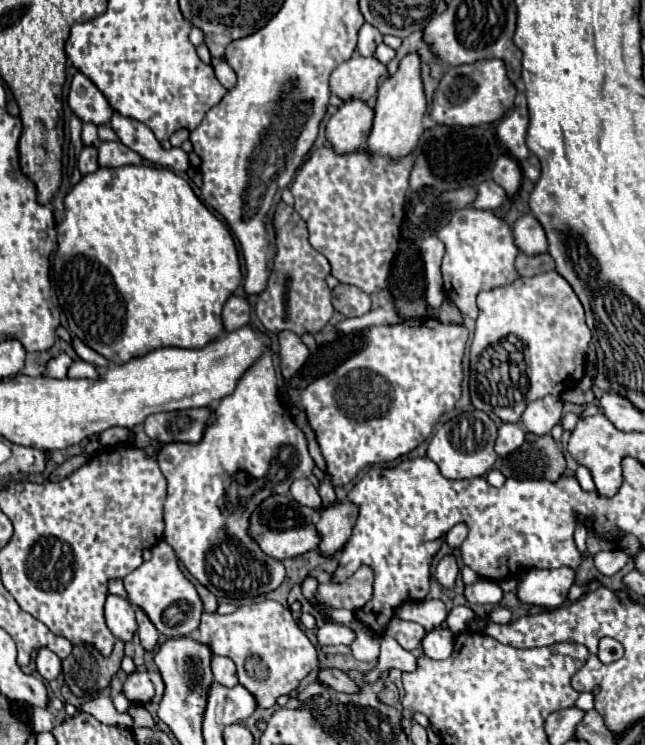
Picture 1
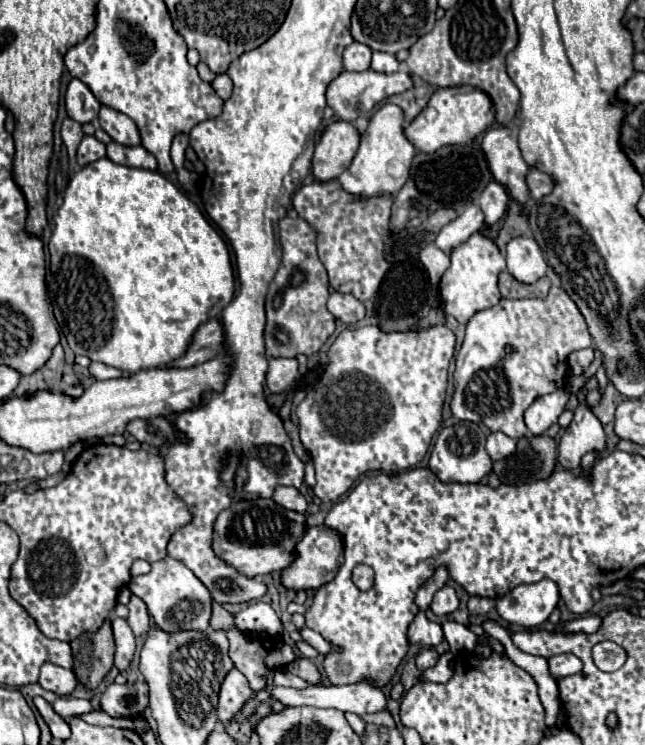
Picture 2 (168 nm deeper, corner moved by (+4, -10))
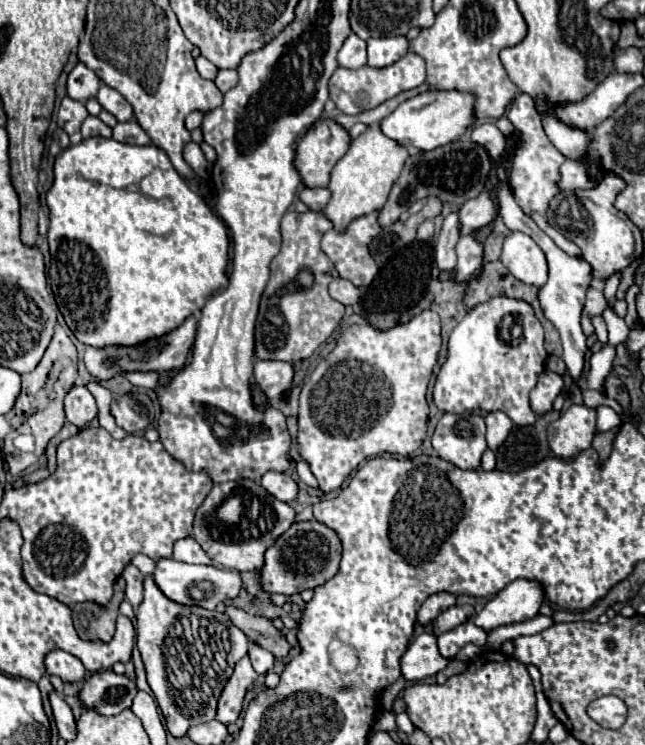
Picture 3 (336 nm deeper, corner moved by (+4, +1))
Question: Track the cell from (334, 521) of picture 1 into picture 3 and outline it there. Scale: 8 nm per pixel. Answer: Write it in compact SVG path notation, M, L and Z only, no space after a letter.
M303 521L293 523L289 531L285 531L275 545L271 545L265 553L265 565L259 571L259 579L265 591L269 593L283 593L283 595L295 595L303 589L315 589L317 585L323 585L329 581L341 561L341 541L333 529L327 525L321 525L319 521Z

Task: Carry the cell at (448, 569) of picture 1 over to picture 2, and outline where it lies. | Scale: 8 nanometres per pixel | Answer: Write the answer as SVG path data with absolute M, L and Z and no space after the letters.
M451 586L437 590L437 594L433 596L433 602L431 602L431 612L435 616L447 616L447 614L455 612L457 608L459 608L459 600Z

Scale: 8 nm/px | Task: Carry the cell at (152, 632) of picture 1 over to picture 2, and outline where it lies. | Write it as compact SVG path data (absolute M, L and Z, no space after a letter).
M131 596L127 608L129 608L127 622L129 622L133 634L143 636L149 630L149 624L151 624L151 616L149 616L149 610L147 610L145 602L141 598L137 598L137 596Z

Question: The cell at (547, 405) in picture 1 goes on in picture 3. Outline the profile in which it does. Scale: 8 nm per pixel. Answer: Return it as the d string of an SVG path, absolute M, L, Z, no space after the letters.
M543 371L539 375L537 385L533 387L529 399L531 399L531 409L535 415L549 413L553 407L555 397L563 391L563 377L553 373L553 371Z

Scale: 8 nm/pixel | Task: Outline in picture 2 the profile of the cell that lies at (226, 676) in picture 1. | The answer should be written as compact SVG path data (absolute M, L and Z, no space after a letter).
M239 670L229 672L229 676L223 680L221 692L219 692L219 706L217 706L219 722L225 726L231 724L251 696L253 696L253 690L251 690L247 678Z

